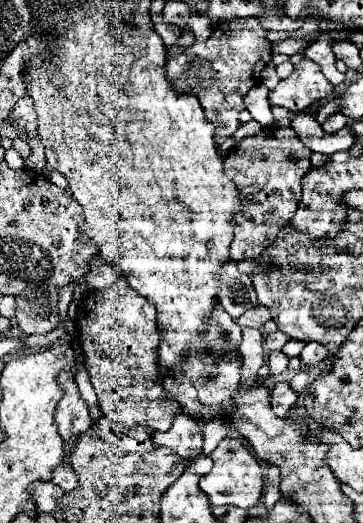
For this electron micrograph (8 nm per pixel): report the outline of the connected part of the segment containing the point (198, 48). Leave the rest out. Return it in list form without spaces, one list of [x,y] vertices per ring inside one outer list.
[[[237,17],[229,23],[215,25],[213,33],[205,41],[195,41],[183,51],[171,47],[167,59],[167,77],[179,93],[197,95],[201,107],[209,121],[217,127],[229,131],[229,135],[239,127],[239,113],[245,109],[243,97],[247,91],[259,83],[261,71],[271,61],[271,45],[265,37],[265,29],[259,27],[255,17]]]

